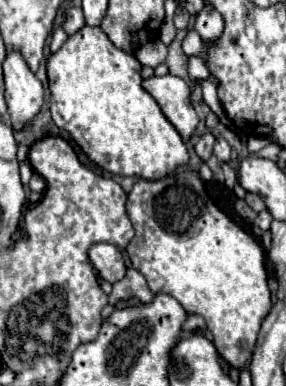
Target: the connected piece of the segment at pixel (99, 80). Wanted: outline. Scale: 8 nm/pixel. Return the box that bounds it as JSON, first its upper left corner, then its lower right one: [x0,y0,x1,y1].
[46,26,188,180]

